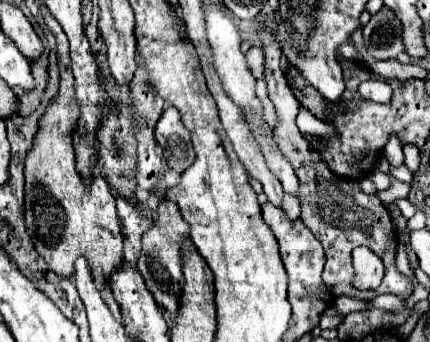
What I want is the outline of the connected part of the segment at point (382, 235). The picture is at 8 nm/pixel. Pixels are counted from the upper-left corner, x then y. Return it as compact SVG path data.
M262 25L258 31L258 47L264 51L264 59L266 59L264 61L264 81L268 87L268 99L276 107L274 139L276 139L280 151L284 153L284 157L294 167L298 181L300 181L300 187L298 187L298 199L302 203L300 219L302 219L302 223L306 223L306 227L314 233L314 237L322 243L322 247L326 251L326 267L324 267L322 279L324 279L328 291L332 293L332 297L346 295L346 297L354 297L354 299L368 299L368 295L364 291L358 291L350 285L352 275L354 275L352 249L358 245L366 245L368 249L374 249L374 253L378 253L382 257L384 267L386 267L384 281L382 281L380 289L376 291L376 295L392 293L400 299L408 299L414 293L414 287L412 287L412 281L396 269L398 233L394 229L390 211L380 203L380 199L376 195L364 193L360 189L358 181L340 179L330 173L330 169L324 161L314 163L310 159L310 145L304 139L304 135L300 133L300 129L296 127L296 115L300 111L300 105L298 105L298 101L294 101L294 95L292 95L292 91L284 79L284 73L280 69L282 49L280 49L280 43L276 41L272 29L266 25Z

